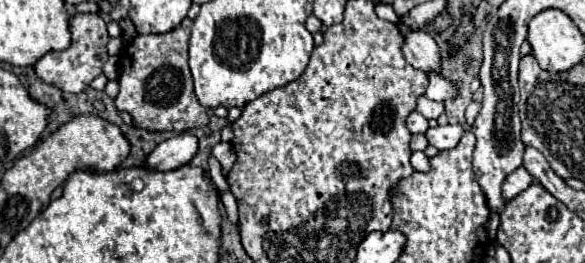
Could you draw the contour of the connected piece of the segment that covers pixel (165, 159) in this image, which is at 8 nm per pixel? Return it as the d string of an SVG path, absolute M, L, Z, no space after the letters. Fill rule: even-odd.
M179 134L175 138L169 138L161 142L145 160L147 170L177 170L179 166L185 166L191 162L191 158L197 154L197 138L191 134Z

